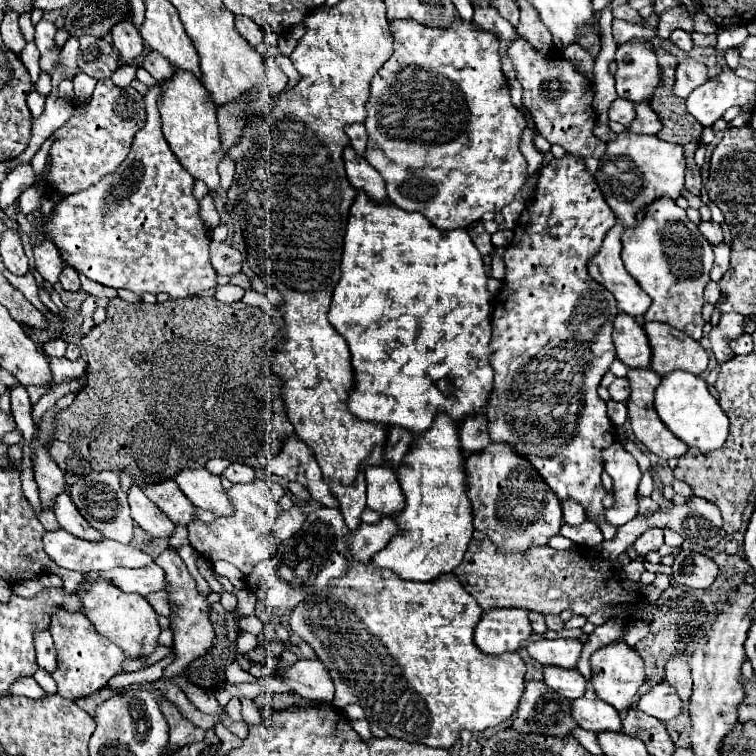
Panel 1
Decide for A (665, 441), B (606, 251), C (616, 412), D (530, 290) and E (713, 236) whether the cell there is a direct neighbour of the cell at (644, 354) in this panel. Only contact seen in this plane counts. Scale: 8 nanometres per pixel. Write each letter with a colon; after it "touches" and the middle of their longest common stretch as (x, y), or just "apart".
A: touches (640, 368)
B: touches (630, 315)
C: apart
D: touches (612, 334)
E: apart

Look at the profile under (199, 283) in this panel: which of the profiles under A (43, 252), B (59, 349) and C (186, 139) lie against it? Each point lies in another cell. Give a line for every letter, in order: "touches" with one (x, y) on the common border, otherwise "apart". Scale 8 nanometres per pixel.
A: touches (54, 245)
B: apart
C: touches (166, 139)

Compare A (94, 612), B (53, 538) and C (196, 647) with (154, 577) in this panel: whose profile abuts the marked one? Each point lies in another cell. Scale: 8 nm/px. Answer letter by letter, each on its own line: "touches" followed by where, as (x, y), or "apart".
A: touches (116, 585)
B: touches (119, 567)
C: touches (164, 573)

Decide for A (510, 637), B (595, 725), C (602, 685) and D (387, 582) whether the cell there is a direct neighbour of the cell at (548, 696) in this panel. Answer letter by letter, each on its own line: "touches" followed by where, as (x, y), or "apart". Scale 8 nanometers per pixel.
A: apart
B: touches (572, 714)
C: apart
D: touches (521, 699)

